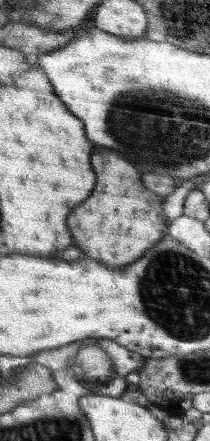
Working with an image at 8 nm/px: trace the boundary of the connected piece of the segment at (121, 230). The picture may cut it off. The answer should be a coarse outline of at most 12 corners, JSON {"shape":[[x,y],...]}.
{"shape":[[115,152],[69,214],[72,244],[126,267],[167,235],[164,199]]}

